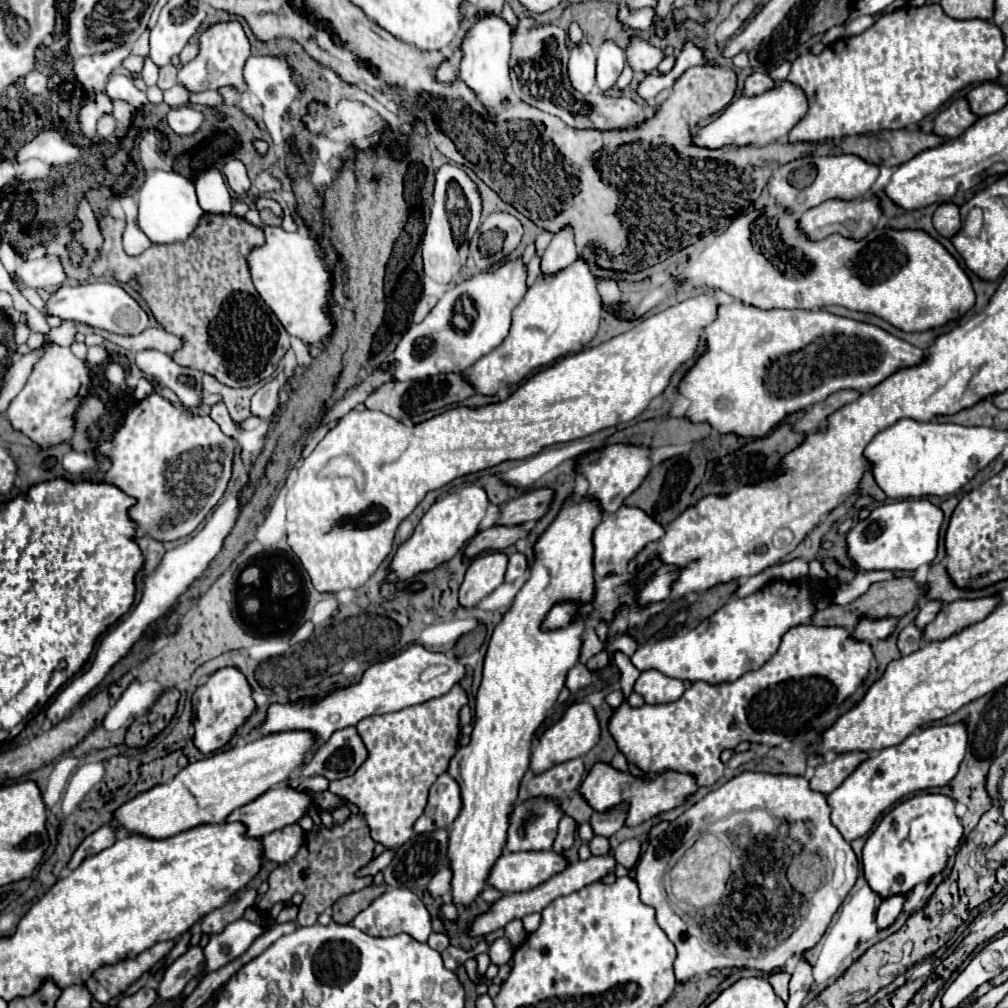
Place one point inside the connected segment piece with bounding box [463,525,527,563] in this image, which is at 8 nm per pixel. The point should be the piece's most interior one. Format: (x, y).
(497, 538)

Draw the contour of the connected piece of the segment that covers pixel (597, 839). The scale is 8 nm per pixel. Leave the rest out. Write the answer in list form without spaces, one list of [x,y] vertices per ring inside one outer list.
[[[595,835],[593,841],[589,843],[589,847],[591,847],[591,853],[593,855],[607,855],[611,851],[609,839],[607,837],[601,837],[601,835]]]

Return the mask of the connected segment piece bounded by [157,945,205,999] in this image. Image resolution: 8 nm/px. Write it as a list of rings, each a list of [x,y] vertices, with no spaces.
[[[199,945],[189,947],[185,955],[181,955],[167,971],[163,981],[157,987],[159,997],[163,999],[175,999],[181,995],[181,991],[185,989],[185,985],[199,973],[203,973],[205,967],[205,957],[203,957],[203,949]]]

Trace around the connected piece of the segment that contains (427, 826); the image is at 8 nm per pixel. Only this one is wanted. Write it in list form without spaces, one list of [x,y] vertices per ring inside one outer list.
[[[441,773],[431,785],[425,813],[415,823],[415,833],[449,829],[461,811],[461,791],[449,773]]]

